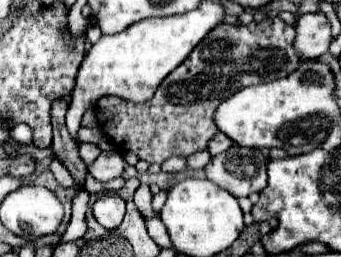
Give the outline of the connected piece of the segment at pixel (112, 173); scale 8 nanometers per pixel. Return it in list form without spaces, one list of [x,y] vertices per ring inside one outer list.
[[[101,152],[99,158],[87,168],[89,174],[99,182],[109,182],[113,178],[119,178],[125,172],[125,158],[119,152]]]

